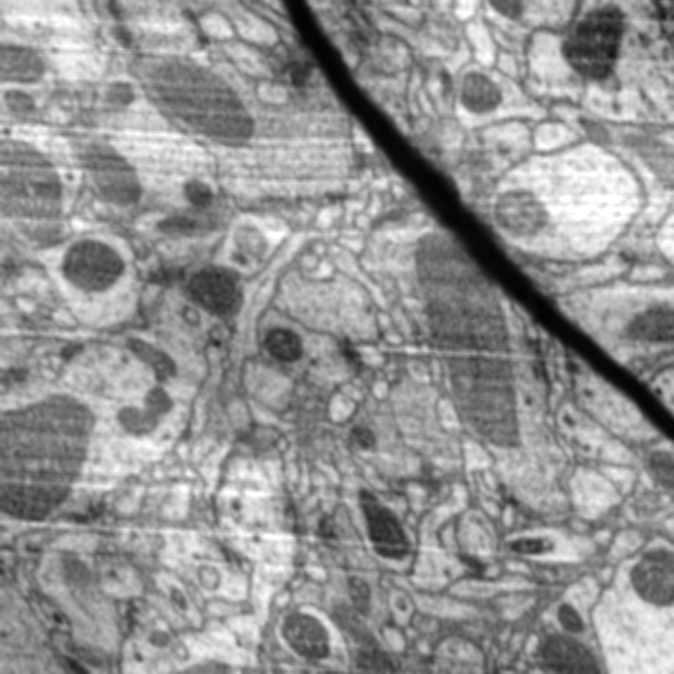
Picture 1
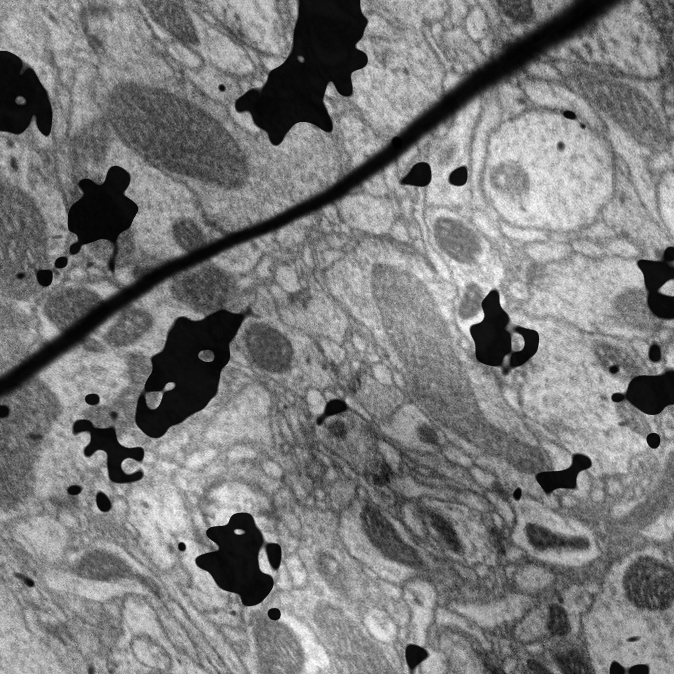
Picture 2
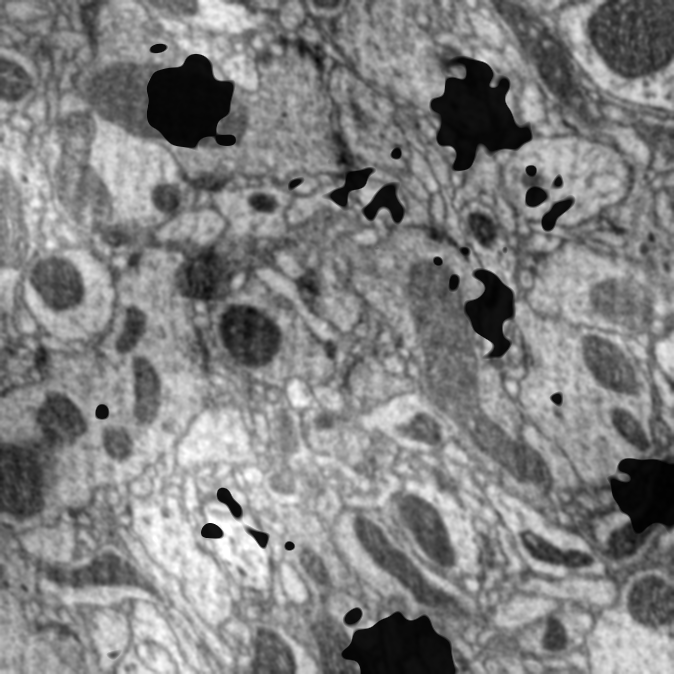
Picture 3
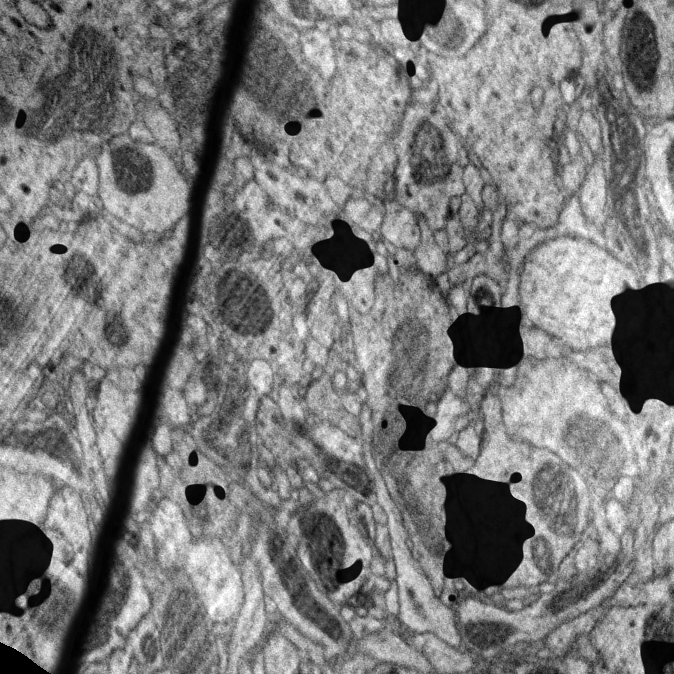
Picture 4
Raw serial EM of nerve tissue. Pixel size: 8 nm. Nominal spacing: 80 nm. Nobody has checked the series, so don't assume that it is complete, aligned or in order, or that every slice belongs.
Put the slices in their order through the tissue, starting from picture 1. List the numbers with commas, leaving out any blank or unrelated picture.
1, 2, 3, 4

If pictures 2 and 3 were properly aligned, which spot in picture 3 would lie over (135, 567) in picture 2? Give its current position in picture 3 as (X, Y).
(144, 576)

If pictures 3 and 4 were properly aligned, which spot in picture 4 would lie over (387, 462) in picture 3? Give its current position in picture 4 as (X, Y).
(319, 488)

